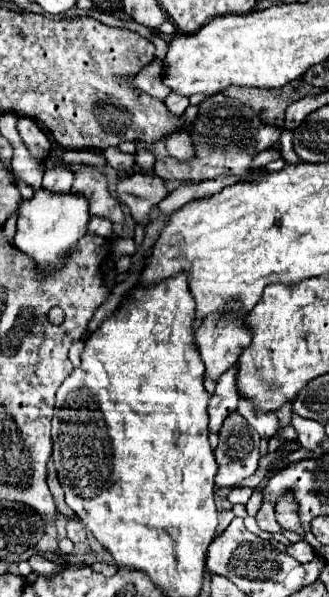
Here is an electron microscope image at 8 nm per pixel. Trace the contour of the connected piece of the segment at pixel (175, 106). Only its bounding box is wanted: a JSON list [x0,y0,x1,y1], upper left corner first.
[165,94,189,118]

